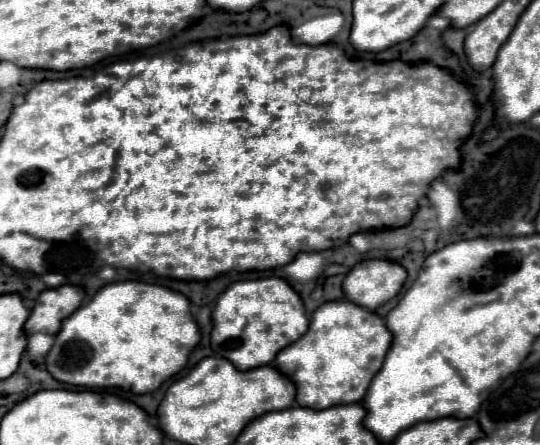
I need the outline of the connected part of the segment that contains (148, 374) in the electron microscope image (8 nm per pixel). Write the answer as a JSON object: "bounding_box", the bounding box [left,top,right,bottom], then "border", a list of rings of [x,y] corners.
{"bounding_box":[45,280,199,394],"border":[[[127,280],[103,286],[85,306],[75,310],[71,318],[63,320],[55,344],[45,356],[45,364],[55,380],[71,386],[119,388],[133,394],[149,394],[185,368],[187,356],[197,342],[199,328],[191,318],[189,300],[181,292],[157,284]]]}

